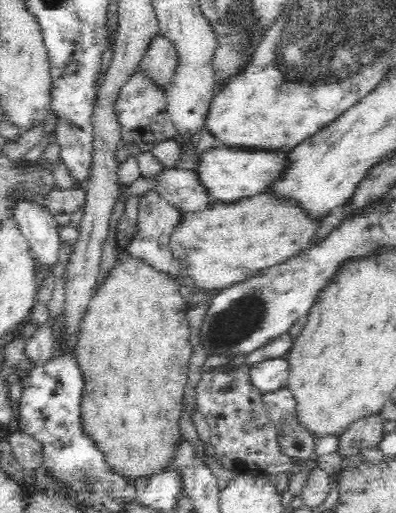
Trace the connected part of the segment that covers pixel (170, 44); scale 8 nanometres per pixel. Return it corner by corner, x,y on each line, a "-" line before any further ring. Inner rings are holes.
156,32
143,49
134,65
134,74
143,77
161,93
168,94
172,81
176,79
182,58
174,40
166,34

